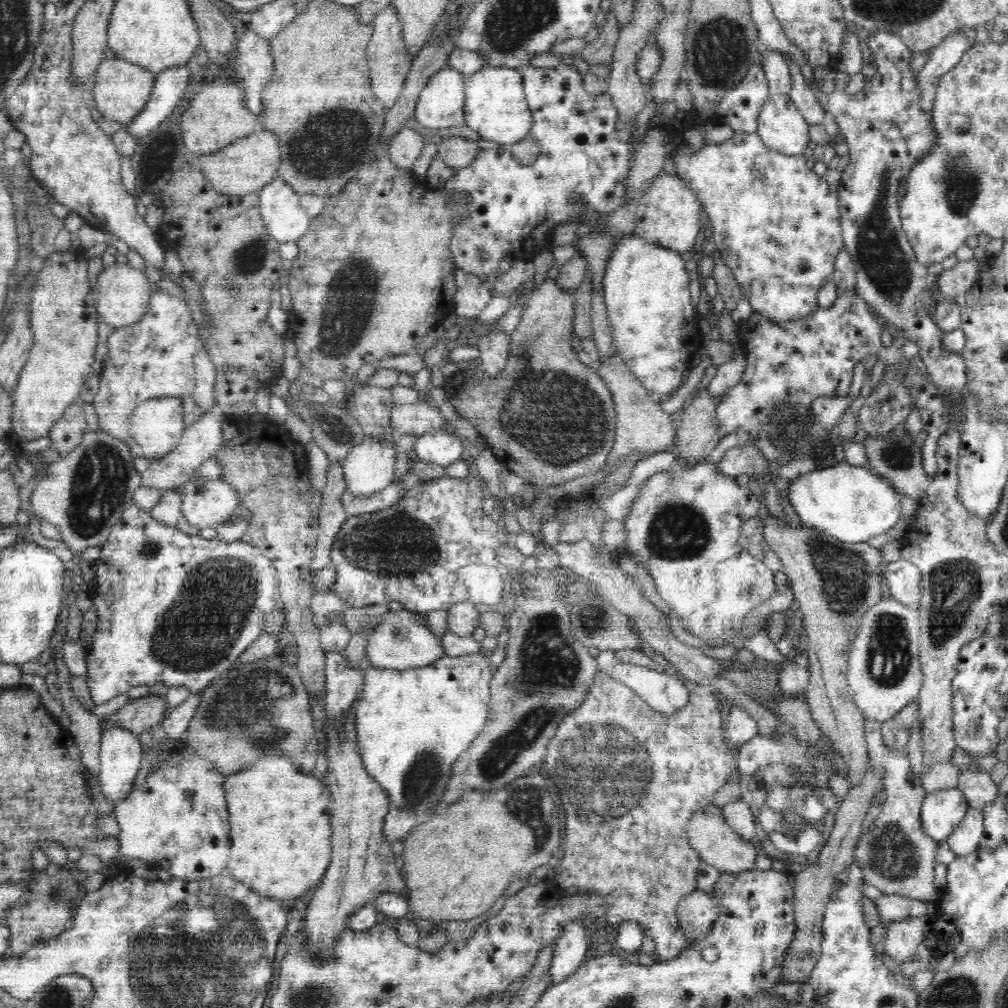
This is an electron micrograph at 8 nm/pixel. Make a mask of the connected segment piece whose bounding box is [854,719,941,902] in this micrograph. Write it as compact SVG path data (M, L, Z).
M864 721L865 741L870 767L884 769L885 804L855 849L858 865L862 867L864 884L876 886L882 893L899 894L916 900L936 900L938 890L932 883L934 878L934 856L941 842L932 841L921 829L921 806L927 792L922 789L921 777L914 780L912 766L905 751L897 751L884 745L881 722Z

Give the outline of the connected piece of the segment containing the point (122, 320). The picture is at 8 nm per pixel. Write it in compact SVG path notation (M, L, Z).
M115 264L103 268L97 278L97 313L109 327L120 328L136 325L149 309L153 296L152 285L147 281L144 271L132 268L129 264Z

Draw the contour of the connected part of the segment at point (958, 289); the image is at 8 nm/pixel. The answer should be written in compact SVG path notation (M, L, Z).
M972 258L972 260L958 261L951 269L943 269L935 278L941 298L954 300L955 297L966 295L974 282L979 280L978 270L986 268L985 262L979 263Z

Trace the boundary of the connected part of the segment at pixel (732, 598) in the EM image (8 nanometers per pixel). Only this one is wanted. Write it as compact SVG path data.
M706 461L698 462L693 467L686 469L680 469L677 472L671 469L667 471L656 472L652 476L649 476L644 483L644 486L639 490L638 496L632 501L630 507L630 514L623 521L625 526L625 541L626 548L623 550L631 558L635 558L645 566L650 573L650 576L654 579L654 584L660 598L668 604L671 612L674 612L683 621L682 628L688 630L698 636L704 641L704 648L722 648L728 644L728 640L732 638L740 637L742 630L742 623L746 614L756 608L758 604L766 602L769 598L772 598L776 594L777 589L775 587L776 582L774 581L775 575L770 571L760 559L755 559L744 550L744 547L739 543L739 530L741 524L758 514L758 508L760 508L761 502L752 494L749 488L744 488L738 485L735 481L735 477L726 476L720 474L717 469L716 463L707 463Z

